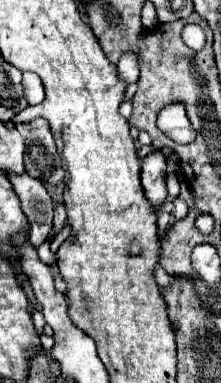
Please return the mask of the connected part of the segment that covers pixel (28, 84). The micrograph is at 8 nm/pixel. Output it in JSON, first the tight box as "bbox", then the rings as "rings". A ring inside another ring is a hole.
{"bbox":[22,72,45,105],"rings":[[[23,72],[22,86],[29,105],[36,105],[43,101],[45,97],[44,87],[41,79],[35,73]]]}

